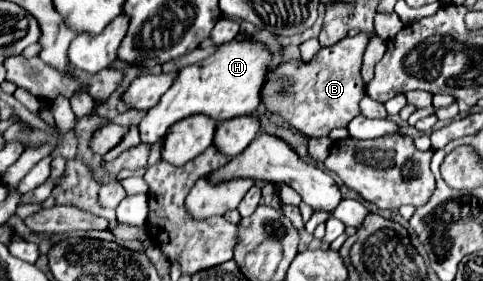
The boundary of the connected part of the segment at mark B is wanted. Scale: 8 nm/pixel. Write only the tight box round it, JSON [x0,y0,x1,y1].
[260,32,370,138]

